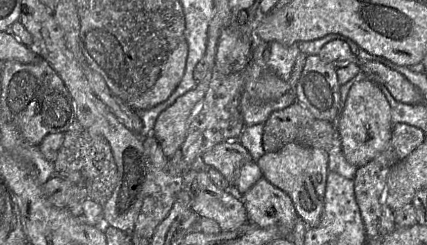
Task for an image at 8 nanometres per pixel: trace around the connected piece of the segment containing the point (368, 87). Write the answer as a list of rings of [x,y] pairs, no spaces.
[[[370,79],[354,81],[334,125],[348,163],[360,167],[382,152],[391,138],[393,123],[390,105],[378,84]]]

